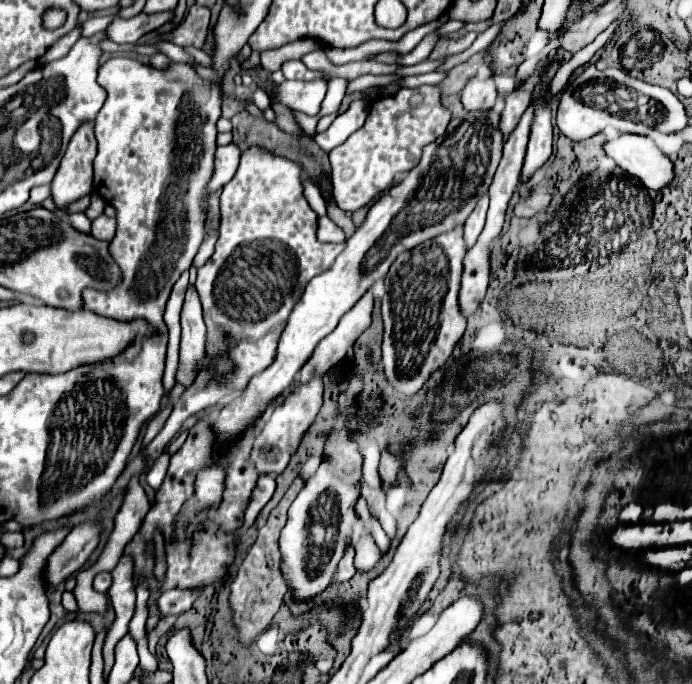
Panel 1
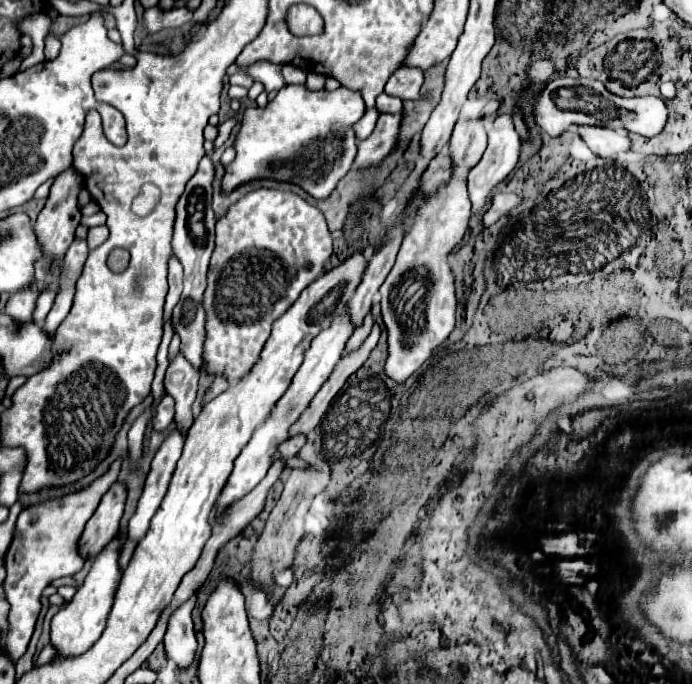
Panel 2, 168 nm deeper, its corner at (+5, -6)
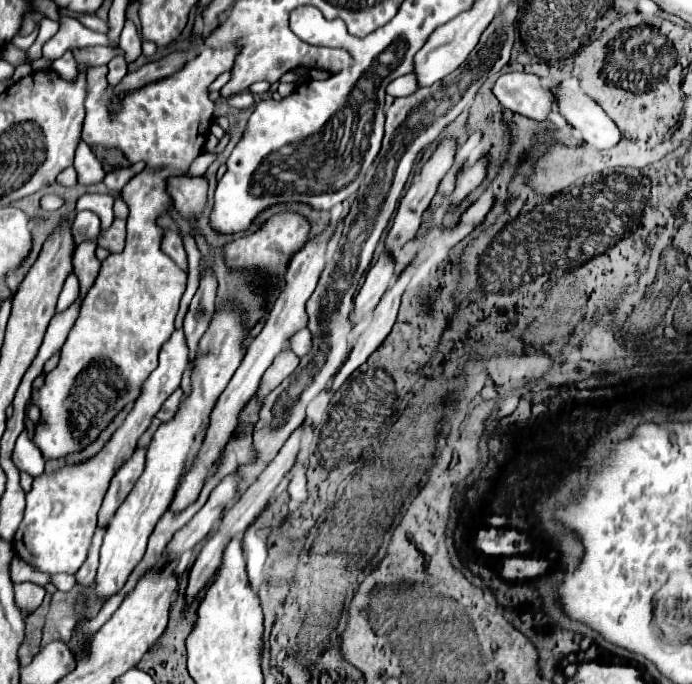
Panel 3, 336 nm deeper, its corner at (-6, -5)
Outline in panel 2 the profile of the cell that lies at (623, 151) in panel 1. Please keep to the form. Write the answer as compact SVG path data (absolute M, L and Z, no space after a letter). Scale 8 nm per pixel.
M578 126L580 136L590 146L590 150L602 158L610 154L620 154L622 150L628 150L630 140L624 132L612 130L608 126Z

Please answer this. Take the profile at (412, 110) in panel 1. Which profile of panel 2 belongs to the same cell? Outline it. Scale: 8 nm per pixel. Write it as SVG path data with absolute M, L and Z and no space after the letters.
M380 114L374 132L360 142L360 152L354 164L360 168L380 164L382 158L394 150L394 144L400 134L400 122L402 122L400 116Z

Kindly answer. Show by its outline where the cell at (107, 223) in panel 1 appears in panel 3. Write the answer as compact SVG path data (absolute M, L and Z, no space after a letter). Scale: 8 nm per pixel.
M115 219L111 223L111 227L107 227L103 233L99 233L97 237L99 247L105 247L107 251L123 251L123 243L125 243L125 221L123 219Z

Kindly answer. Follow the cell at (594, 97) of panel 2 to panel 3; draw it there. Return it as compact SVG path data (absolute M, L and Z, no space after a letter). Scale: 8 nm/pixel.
M505 73L493 87L501 105L513 113L535 121L547 121L555 109L553 87L545 85L541 77L531 73Z

